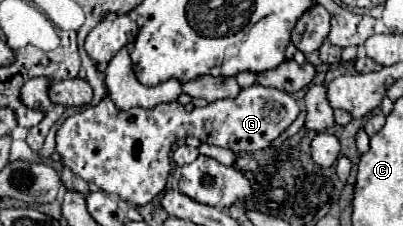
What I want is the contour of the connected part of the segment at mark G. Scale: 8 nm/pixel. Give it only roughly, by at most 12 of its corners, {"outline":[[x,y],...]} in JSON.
{"outline":[[260,84],[186,112],[124,112],[106,96],[66,118],[62,164],[144,206],[166,186],[174,142],[234,154],[270,146],[296,116]]}

